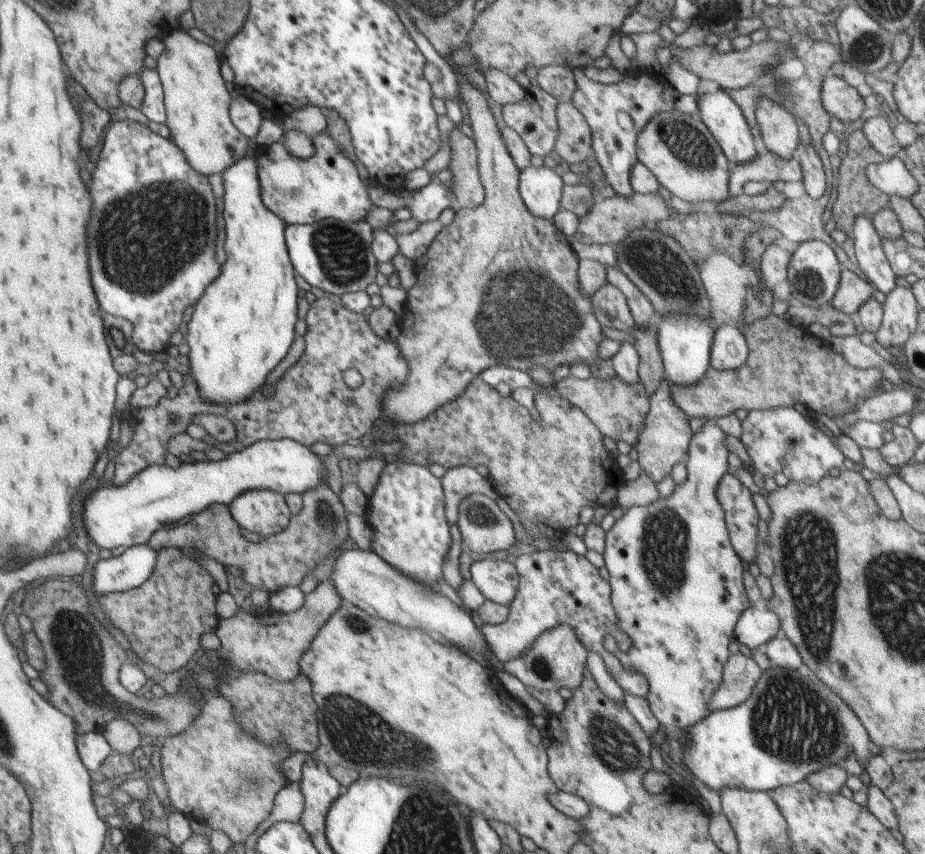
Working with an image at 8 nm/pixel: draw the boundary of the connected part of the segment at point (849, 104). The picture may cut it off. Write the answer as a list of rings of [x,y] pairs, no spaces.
[[[832,74],[822,80],[820,99],[828,116],[841,122],[855,122],[863,112],[863,100],[855,88]]]

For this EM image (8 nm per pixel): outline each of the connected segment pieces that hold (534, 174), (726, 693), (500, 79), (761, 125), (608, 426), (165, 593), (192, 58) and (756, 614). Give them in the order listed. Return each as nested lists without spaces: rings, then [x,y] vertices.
[[[555,166],[523,169],[519,194],[534,216],[551,220],[561,209],[562,182]]]
[[[733,651],[722,670],[722,682],[708,702],[711,710],[734,707],[746,701],[762,671],[753,659]]]
[[[485,69],[482,74],[489,98],[493,104],[516,103],[524,97],[524,90],[503,71],[499,69]]]
[[[761,95],[754,106],[754,119],[767,151],[787,160],[797,146],[797,128],[793,116],[781,102]]]
[[[568,374],[555,382],[554,390],[561,398],[584,411],[587,418],[602,430],[603,436],[611,438],[615,443],[626,442],[635,448],[645,426],[646,414],[649,412],[649,395],[641,381],[627,384],[617,375],[599,380],[591,376],[579,379]]]
[[[174,547],[162,548],[158,552],[158,561],[151,578],[137,588],[107,593],[100,597],[100,604],[112,624],[129,640],[133,652],[140,662],[152,664],[165,673],[179,670],[183,666],[190,667],[196,655],[202,650],[201,639],[207,633],[215,633],[221,619],[217,616],[215,602],[217,595],[213,586],[215,580],[207,570],[199,566],[191,553],[197,550],[180,550]]]
[[[176,28],[174,31],[168,31],[162,38],[162,41],[164,40],[164,48],[156,59],[155,69],[164,86],[170,136],[187,155],[191,166],[203,173],[205,177],[209,174],[219,174],[219,172],[223,174],[235,163],[244,159],[252,149],[258,149],[260,146],[255,139],[245,136],[231,118],[230,106],[233,100],[227,90],[225,78],[221,74],[222,56],[213,46],[189,36],[185,29]]]
[[[763,605],[747,609],[738,618],[734,635],[736,642],[747,648],[760,648],[771,640],[779,629],[779,621],[775,614],[769,612]]]

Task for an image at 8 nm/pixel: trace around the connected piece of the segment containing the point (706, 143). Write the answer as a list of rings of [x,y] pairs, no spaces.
[[[677,109],[655,113],[638,132],[637,160],[653,174],[659,185],[683,202],[714,206],[728,198],[727,160],[717,140],[696,112],[686,115]]]

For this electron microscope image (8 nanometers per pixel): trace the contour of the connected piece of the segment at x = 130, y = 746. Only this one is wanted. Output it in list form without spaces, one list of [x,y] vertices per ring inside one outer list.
[[[115,719],[104,730],[115,753],[131,756],[142,746],[142,735],[127,719]]]

